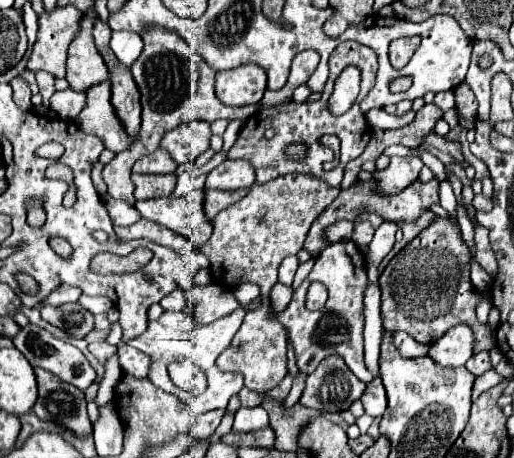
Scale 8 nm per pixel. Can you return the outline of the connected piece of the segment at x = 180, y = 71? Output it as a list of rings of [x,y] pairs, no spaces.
[[[145,25],[141,39],[145,43],[143,53],[131,67],[133,79],[141,91],[141,107],[143,107],[141,131],[139,131],[137,139],[133,141],[133,145],[127,151],[117,153],[115,159],[111,163],[107,163],[103,169],[103,181],[107,183],[107,195],[111,195],[113,199],[121,199],[129,205],[135,203],[133,183],[129,179],[133,163],[137,159],[141,159],[143,153],[153,153],[159,147],[159,143],[167,131],[171,131],[183,123],[189,123],[189,121],[211,123],[217,119],[247,119],[257,111],[257,105],[239,107],[239,109],[229,109],[227,105],[223,105],[217,99],[215,89],[213,89],[215,71],[203,61],[203,57],[199,53],[189,49],[189,45],[185,41],[181,41],[181,37],[177,37],[177,33],[173,33],[173,29]]]

